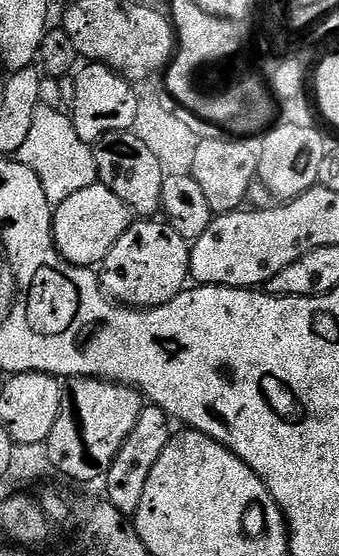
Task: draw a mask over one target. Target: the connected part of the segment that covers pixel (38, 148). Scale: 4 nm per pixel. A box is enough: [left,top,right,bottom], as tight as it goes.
[18,108,98,207]

